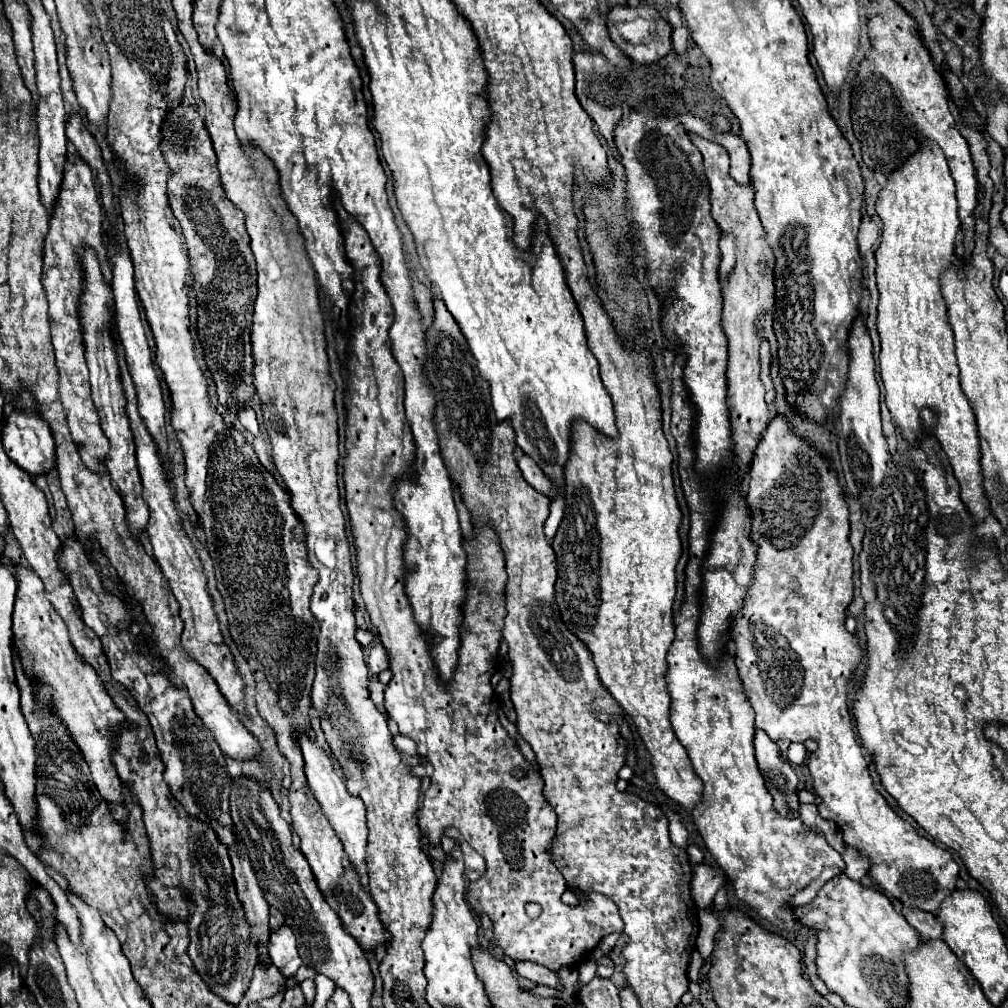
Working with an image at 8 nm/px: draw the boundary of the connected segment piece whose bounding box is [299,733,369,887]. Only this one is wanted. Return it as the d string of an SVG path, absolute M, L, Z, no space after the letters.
M305 733L301 735L301 751L303 751L303 759L305 759L305 775L307 775L307 781L309 781L309 787L315 795L315 799L321 803L321 809L323 809L323 815L329 819L333 831L337 833L337 837L341 839L343 843L343 849L349 857L349 861L355 865L355 871L361 879L361 885L367 887L369 879L367 879L367 865L365 865L365 847L367 847L367 821L365 821L365 805L363 801L359 801L359 797L353 797L349 795L347 787L345 787L345 781L333 771L333 765L331 765L331 759L329 755L317 747L317 743L313 739L309 739Z

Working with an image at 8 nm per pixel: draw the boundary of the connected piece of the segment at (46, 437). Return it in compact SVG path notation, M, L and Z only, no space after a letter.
M11 411L3 429L3 447L17 467L25 469L31 475L47 475L55 467L55 443L49 431L49 425L33 411Z

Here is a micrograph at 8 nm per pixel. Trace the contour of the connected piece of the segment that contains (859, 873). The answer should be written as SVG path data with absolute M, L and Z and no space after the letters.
M845 847L843 851L843 861L845 861L845 873L859 881L867 871L869 871L869 859L865 857L865 853L861 853L859 849L853 849L853 847Z

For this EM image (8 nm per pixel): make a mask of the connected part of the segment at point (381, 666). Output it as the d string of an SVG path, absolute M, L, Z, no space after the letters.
M375 643L369 651L369 657L367 657L367 667L373 675L379 675L381 671L389 669L389 657L387 657L387 651L381 643Z

